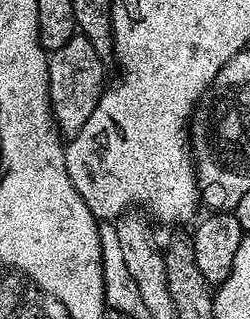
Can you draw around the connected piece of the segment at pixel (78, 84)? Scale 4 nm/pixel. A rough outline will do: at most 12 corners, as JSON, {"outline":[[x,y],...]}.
{"outline":[[75,34],[48,58],[49,102],[65,139],[106,87],[96,50]]}

